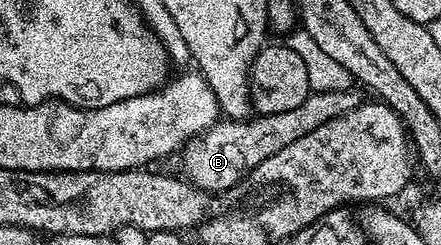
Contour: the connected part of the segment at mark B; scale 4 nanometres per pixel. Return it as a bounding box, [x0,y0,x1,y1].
[182,87,362,195]

